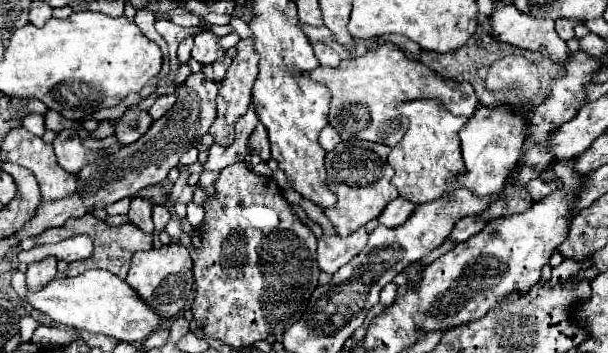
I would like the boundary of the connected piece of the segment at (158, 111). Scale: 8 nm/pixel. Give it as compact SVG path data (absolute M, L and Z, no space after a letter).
M168 94L168 96L160 96L154 104L152 104L152 108L148 110L150 114L152 114L152 118L162 118L172 106L174 106L174 102L176 102L176 94Z

